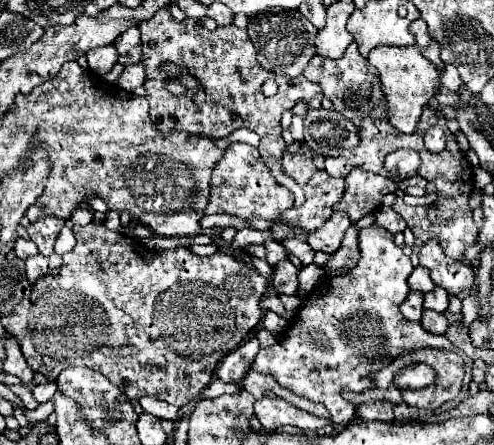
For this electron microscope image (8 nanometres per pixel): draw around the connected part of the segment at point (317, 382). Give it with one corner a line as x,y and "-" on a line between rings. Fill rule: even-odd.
376,224
360,230
358,266
346,276
326,276
308,296
308,302
298,310
298,320
292,320
288,332
278,344
258,352
250,370
272,374
294,394
322,402
334,424
348,426
352,420
352,404
340,396
342,388
350,388
354,392
374,388
370,374
378,372
384,364
390,364
404,352
450,348
450,340
446,336
424,330
420,322
406,320
398,310
410,292
406,280
412,270
414,266
410,258
394,244
394,236
388,234
388,230

